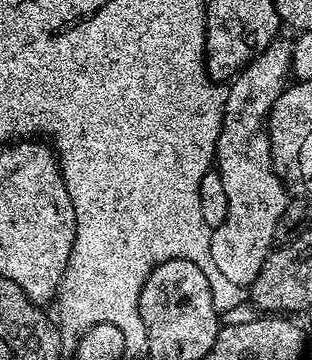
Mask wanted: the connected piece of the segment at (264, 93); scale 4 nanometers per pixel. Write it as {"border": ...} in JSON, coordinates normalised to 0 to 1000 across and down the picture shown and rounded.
{"border":[[[933,114],[872,117],[740,219],[744,242],[737,236],[728,242],[718,275],[718,342],[692,392],[686,461],[705,478],[731,575],[712,622],[699,622],[683,636],[673,667],[673,711],[686,711],[686,744],[699,744],[699,756],[712,756],[712,767],[731,769],[737,789],[763,789],[772,800],[804,797],[827,756],[840,756],[840,733],[872,703],[885,672],[891,600],[904,600],[904,589],[917,589],[917,567],[929,556],[926,519],[872,467],[872,397],[853,369],[853,331],[872,292],[917,247],[917,231],[926,225],[936,192],[936,133]]]}

